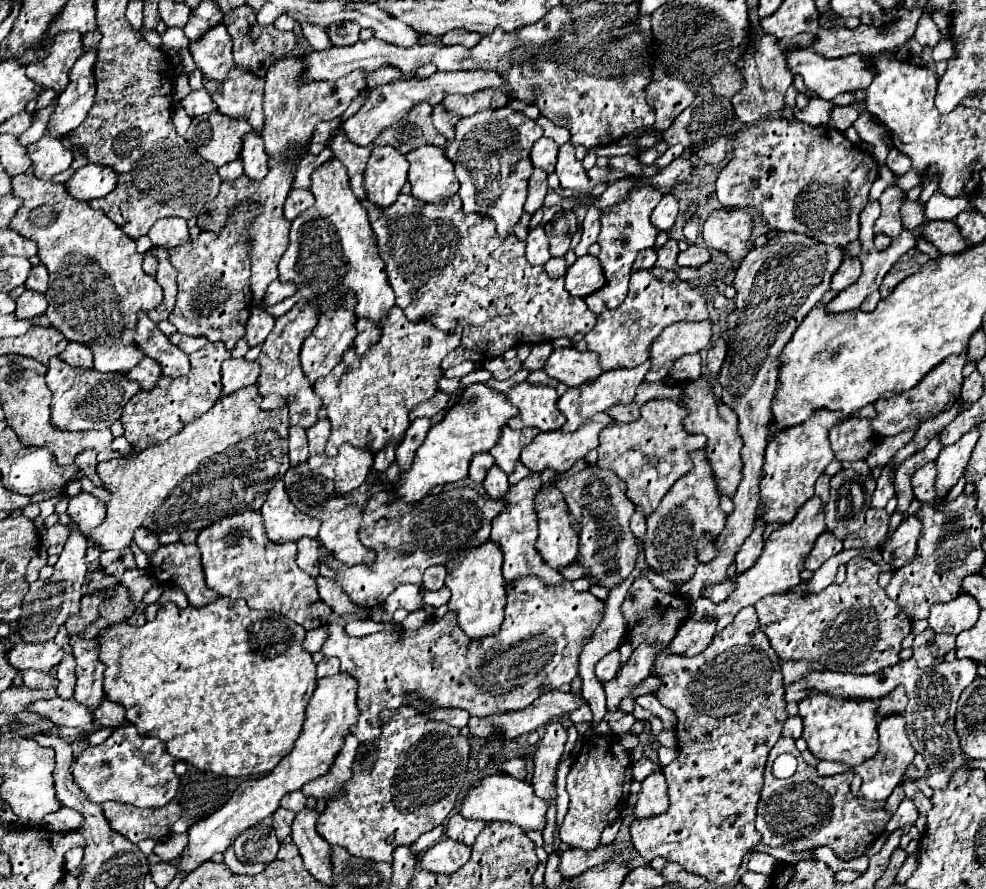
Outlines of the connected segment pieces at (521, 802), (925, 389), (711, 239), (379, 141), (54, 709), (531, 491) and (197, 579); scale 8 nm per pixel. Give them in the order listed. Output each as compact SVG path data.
M494 772L478 778L468 788L460 806L460 814L464 818L484 820L484 822L494 822L494 820L510 822L520 826L522 830L536 830L536 832L542 832L546 826L546 810L548 810L546 802L534 794L534 788L528 782L502 772Z
M964 350L962 354L958 356L950 356L946 358L946 362L938 364L930 374L926 374L926 378L922 378L922 382L918 386L914 386L914 390L906 390L906 392L900 392L900 394L886 394L884 398L880 398L874 406L878 410L878 416L870 422L872 428L874 428L874 434L878 438L886 438L886 436L896 436L900 434L902 430L906 428L912 428L916 426L918 422L922 420L928 420L936 414L940 414L946 406L946 402L952 398L952 394L958 394L960 392L960 386L964 382L964 376L962 376L962 368L966 364L966 352Z
M720 208L714 210L702 226L702 238L708 248L728 254L734 266L746 258L754 248L752 242L752 222L754 216L750 210L742 208Z
M428 102L414 106L402 122L394 122L394 126L382 130L382 134L374 140L374 146L394 146L402 154L408 154L424 144L440 148L446 146L446 138L432 126L432 106Z
M56 696L52 700L36 700L28 706L28 710L48 718L56 726L74 726L80 728L84 734L92 730L92 714L74 698L62 700L60 696Z
M532 472L518 484L512 484L508 494L502 496L502 500L506 502L506 510L502 510L502 514L498 514L498 518L494 518L494 522L492 522L492 540L502 546L502 552L504 552L502 572L504 572L504 578L508 584L520 576L538 576L548 586L554 586L564 580L564 576L558 570L554 570L552 566L546 566L546 562L534 548L536 538L538 538L538 518L534 512L534 494L540 490L540 486L542 484L540 484L538 474L532 474Z
M168 544L160 546L154 554L148 556L150 574L164 584L180 586L186 592L190 606L200 608L214 602L220 596L214 594L214 590L210 590L204 582L200 550L196 544Z

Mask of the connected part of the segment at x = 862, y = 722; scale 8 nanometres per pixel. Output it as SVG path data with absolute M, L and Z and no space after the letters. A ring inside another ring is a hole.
M814 694L800 702L800 718L804 720L802 738L808 742L808 750L820 760L840 760L856 766L862 760L878 752L876 732L876 702L834 698L828 694Z

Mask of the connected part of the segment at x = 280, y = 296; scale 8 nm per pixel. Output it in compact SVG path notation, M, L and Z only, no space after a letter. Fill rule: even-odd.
M274 280L274 282L268 286L268 292L266 292L266 306L278 304L278 302L282 302L282 300L288 298L288 296L294 296L294 286L290 286L288 282Z

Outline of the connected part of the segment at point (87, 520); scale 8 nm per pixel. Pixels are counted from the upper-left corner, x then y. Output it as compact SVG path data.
M80 492L78 496L70 496L68 516L78 526L78 530L86 534L102 524L106 516L106 504L88 492Z

